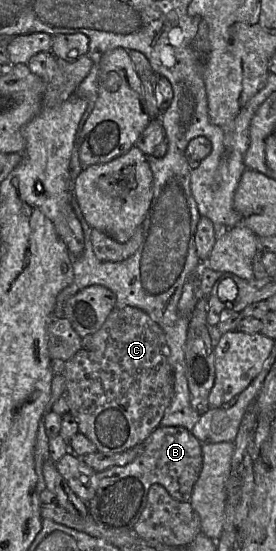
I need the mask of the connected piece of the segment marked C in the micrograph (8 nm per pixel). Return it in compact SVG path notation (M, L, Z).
M136 307L113 309L98 331L82 338L79 351L65 362L64 377L70 413L78 423L79 432L96 446L97 451L104 454L125 452L142 444L160 426L174 395L169 354L162 328Z

